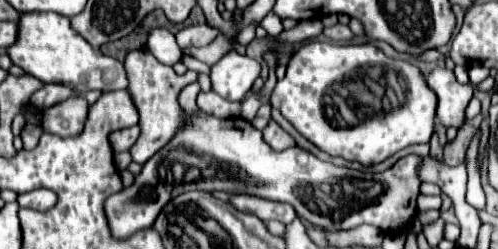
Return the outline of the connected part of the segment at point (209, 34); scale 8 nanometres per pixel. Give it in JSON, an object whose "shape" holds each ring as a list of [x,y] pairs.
{"shape":[[[207,22],[205,24],[197,24],[197,26],[189,26],[189,28],[183,28],[179,34],[177,34],[177,44],[181,46],[181,50],[185,48],[191,48],[191,46],[207,46],[209,42],[213,42],[221,32],[213,26],[209,26]]]}

